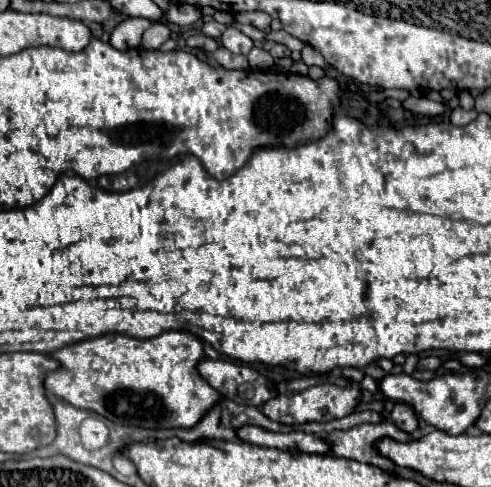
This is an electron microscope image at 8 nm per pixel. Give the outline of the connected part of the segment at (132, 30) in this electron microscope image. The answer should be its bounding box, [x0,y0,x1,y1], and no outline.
[110,18,150,50]

